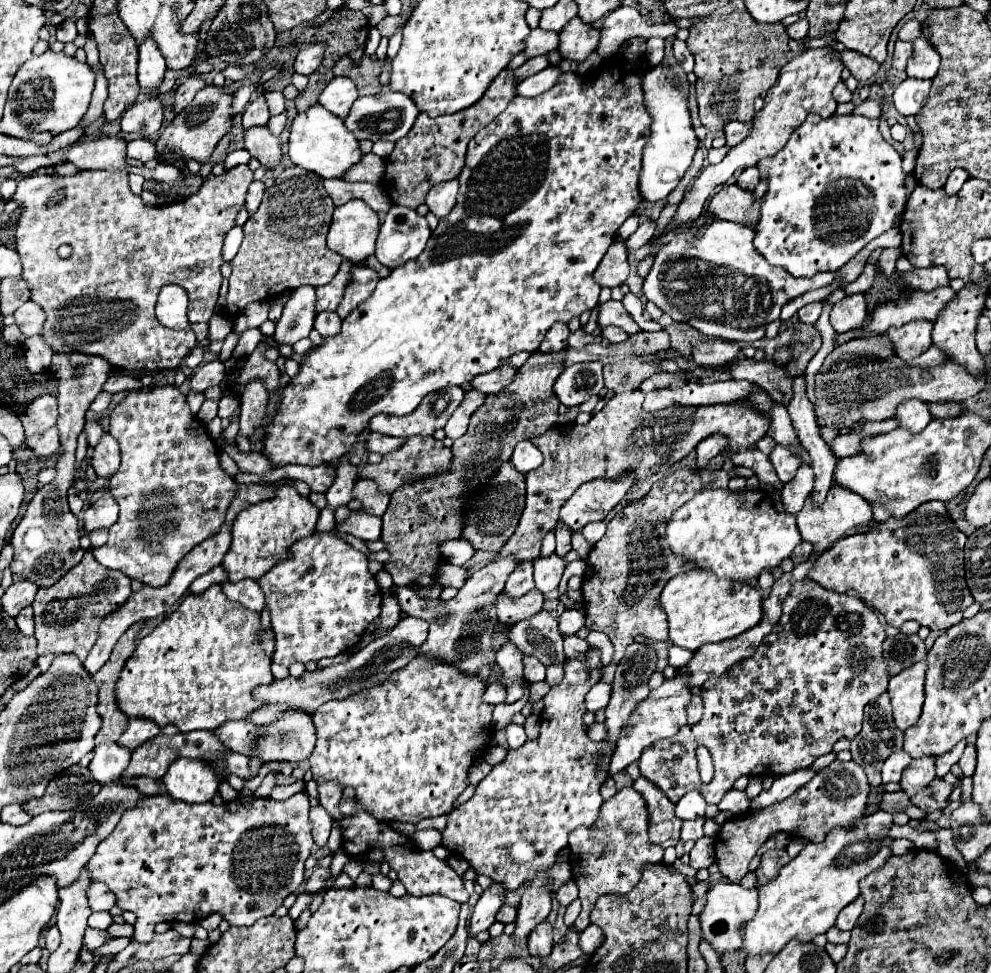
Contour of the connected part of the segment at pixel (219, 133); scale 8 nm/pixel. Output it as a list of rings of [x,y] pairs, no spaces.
[[[213,84],[203,86],[193,102],[175,116],[175,120],[163,130],[161,138],[157,140],[157,150],[159,156],[165,160],[173,158],[183,158],[183,160],[197,160],[203,162],[207,160],[219,140],[231,130],[233,126],[233,112],[231,112],[231,102],[233,102],[233,90],[227,92],[227,88],[217,88]]]

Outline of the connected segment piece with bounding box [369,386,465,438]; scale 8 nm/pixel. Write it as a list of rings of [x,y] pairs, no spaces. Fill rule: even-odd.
[[[447,386],[443,392],[427,394],[415,412],[409,416],[387,416],[379,414],[371,418],[369,430],[385,436],[431,436],[435,430],[443,428],[455,408],[461,404],[465,390],[461,386]]]

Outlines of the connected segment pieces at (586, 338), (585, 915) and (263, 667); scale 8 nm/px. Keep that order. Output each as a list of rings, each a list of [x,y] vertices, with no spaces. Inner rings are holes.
[[[579,328],[577,332],[573,332],[571,336],[569,336],[569,348],[575,348],[575,350],[581,350],[583,346],[587,346],[587,344],[593,344],[593,342],[601,342],[603,340],[603,336],[601,334],[587,334],[583,328]]]
[[[627,786],[619,790],[611,800],[603,804],[603,810],[591,828],[577,828],[569,838],[571,848],[571,868],[573,880],[579,888],[579,900],[583,912],[579,914],[575,928],[585,930],[589,926],[589,914],[599,896],[605,894],[627,894],[639,882],[641,870],[647,864],[663,862],[663,848],[649,840],[649,816],[645,798],[633,788]]]
[[[213,584],[199,596],[187,594],[179,608],[139,642],[115,686],[115,700],[127,718],[147,718],[161,728],[173,724],[181,732],[215,730],[227,720],[243,720],[247,714],[263,706],[263,702],[253,698],[253,690],[263,684],[273,684],[273,652],[275,636],[265,630],[261,634],[259,612],[249,614],[241,604],[231,602],[221,592],[219,584]]]

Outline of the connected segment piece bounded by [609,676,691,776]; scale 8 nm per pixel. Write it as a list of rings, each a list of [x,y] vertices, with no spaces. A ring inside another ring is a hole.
[[[675,676],[673,680],[665,680],[659,688],[651,690],[649,696],[643,702],[639,702],[639,706],[633,710],[623,732],[619,734],[617,750],[615,750],[611,764],[609,764],[609,776],[615,776],[617,772],[625,770],[631,762],[639,760],[641,752],[647,746],[651,746],[651,742],[675,736],[687,724],[687,716],[685,716],[687,700],[691,700],[691,690],[687,688],[687,678],[683,678],[683,676]]]

